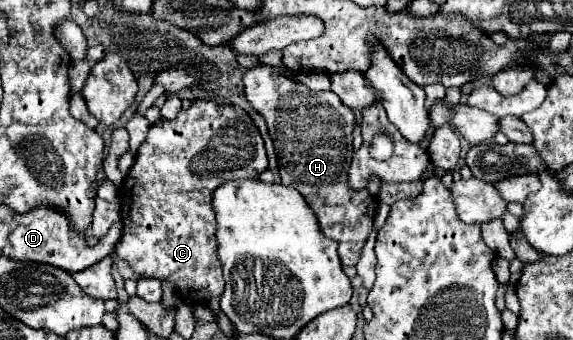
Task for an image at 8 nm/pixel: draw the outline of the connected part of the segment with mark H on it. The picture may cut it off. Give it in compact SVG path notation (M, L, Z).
M256 66L244 72L244 94L248 102L264 116L270 136L276 146L276 156L278 156L278 168L282 176L284 186L296 188L314 214L318 216L320 230L328 238L340 240L338 252L340 260L344 266L356 266L360 260L360 250L372 230L374 224L374 214L378 208L378 200L368 192L368 190L350 190L348 186L348 168L352 162L352 130L354 130L354 112L346 108L334 92L314 92L308 90L302 82L292 80L290 76L284 76L276 72L272 66Z

